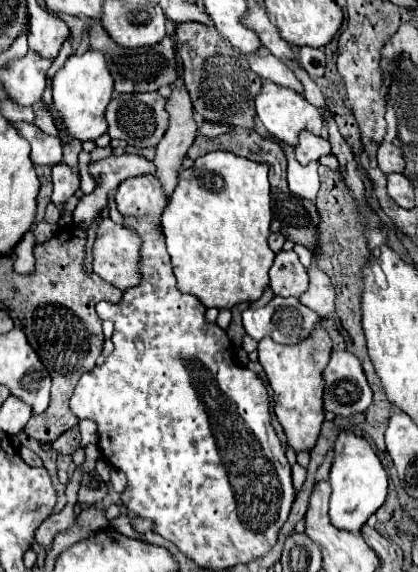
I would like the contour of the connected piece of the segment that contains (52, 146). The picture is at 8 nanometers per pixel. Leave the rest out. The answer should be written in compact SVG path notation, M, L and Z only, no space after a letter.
M16 123L18 133L32 145L32 163L34 165L48 165L54 167L62 163L62 143L60 137L50 137L42 133L36 125L30 123Z

